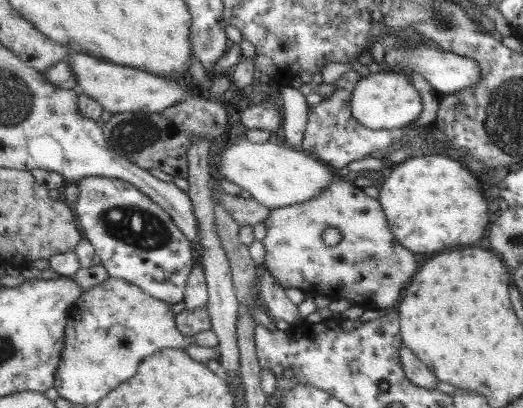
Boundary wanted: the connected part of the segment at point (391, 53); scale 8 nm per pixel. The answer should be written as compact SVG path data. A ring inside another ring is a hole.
M422 44L419 47L406 48L405 45L400 48L392 48L385 52L384 62L397 66L399 71L405 73L416 71L424 76L438 94L454 94L464 88L475 88L480 80L480 67L478 61L472 57L460 56L453 52L435 50Z

